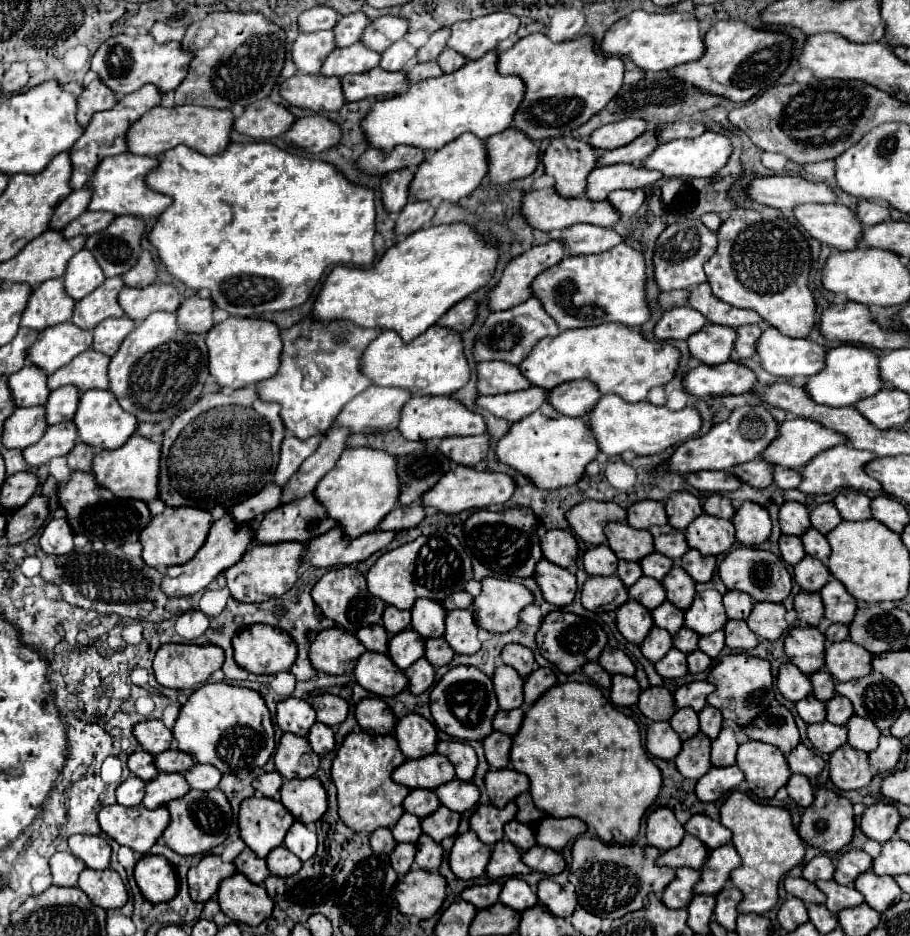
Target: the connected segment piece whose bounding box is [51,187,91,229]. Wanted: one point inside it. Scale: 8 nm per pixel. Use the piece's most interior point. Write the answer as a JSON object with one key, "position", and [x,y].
{"position":[76,203]}

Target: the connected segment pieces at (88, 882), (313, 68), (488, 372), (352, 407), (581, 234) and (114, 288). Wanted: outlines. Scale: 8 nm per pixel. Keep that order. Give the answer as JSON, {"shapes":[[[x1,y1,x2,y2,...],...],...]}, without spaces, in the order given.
{"shapes":[[[85,869,79,875,79,887,91,897,91,901,103,909,119,909,127,903,127,891,113,869,103,869,103,871,93,871]],[[333,31,301,33,293,43,293,61,301,73,319,73,335,47]],[[483,361,477,365,477,391,479,395,499,395,513,393,531,387,531,383,523,377,519,367,509,365,505,361]],[[371,385,343,407,335,423,349,427,351,433,395,429,399,425,403,405,409,399,411,391,407,389]],[[573,225,561,233,561,239,565,241,569,255,601,253,613,249,619,243,625,243,625,237,617,231,595,225]],[[121,277,105,279,103,285,95,289,95,293,89,293,81,301,77,301,71,321,81,329,95,329,103,319,123,317,125,311,119,307,119,301,117,301,123,285,125,283]]]}

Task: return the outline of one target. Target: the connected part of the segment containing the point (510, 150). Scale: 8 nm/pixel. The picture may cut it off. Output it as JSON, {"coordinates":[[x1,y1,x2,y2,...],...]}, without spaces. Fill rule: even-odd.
{"coordinates":[[509,127,503,133,487,139,489,151,489,181,509,183,531,175,539,165,539,147,523,131]]}

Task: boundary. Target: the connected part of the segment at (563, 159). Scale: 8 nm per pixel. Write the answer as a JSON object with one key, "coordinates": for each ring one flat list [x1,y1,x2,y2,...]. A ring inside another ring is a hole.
{"coordinates":[[557,137,545,149,543,165,545,165,545,173,555,179,555,189,563,197,577,197,577,195,585,195,587,175,599,165,599,157,601,157,601,151,589,145,587,141,581,141,575,137]]}

